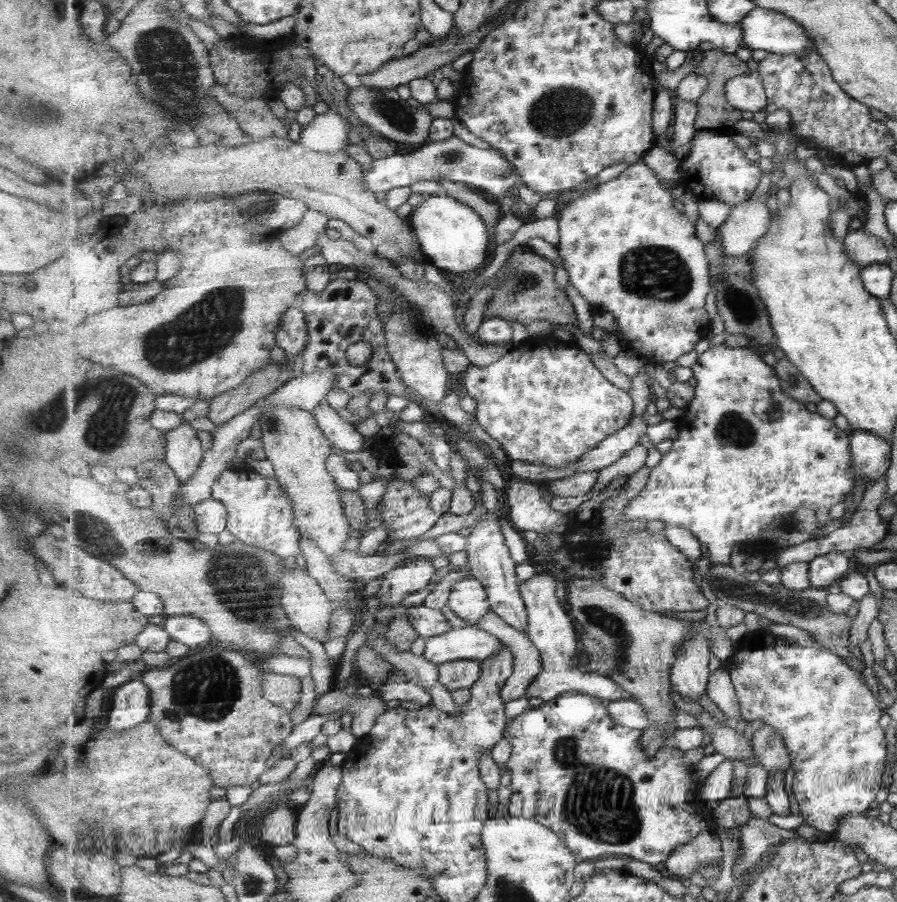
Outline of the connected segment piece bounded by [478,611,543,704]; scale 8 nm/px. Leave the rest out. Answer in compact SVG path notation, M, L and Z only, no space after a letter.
M493 611L487 613L478 626L512 648L515 655L514 673L505 683L501 694L505 704L521 698L533 679L543 671L541 651L535 646L529 634L513 628Z

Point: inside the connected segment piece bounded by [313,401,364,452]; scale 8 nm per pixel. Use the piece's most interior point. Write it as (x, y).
(342, 435)

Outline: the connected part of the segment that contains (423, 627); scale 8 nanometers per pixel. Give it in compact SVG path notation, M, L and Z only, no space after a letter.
M424 604L416 605L407 609L415 630L421 637L431 638L445 634L453 629L451 622L445 617L440 609L433 609Z

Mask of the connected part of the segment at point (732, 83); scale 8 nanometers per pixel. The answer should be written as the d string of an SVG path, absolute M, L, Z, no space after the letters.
M758 70L751 74L734 76L727 82L727 88L729 104L739 111L766 111L769 97Z

